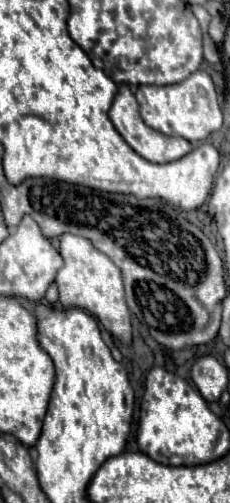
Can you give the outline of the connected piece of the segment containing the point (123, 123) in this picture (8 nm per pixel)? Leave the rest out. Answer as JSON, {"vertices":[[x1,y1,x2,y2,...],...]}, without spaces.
{"vertices":[[119,84,119,92,109,108,109,118,115,126,115,130,123,136,123,140,139,154,143,156,145,160,149,162,155,162,155,164,167,164,167,162,173,162,173,160,179,160,183,158,185,154,189,154,193,150,191,142,187,142,185,138,173,138,173,136,165,136,149,126,145,126,145,122,141,120,139,116,139,106,137,106,137,100,133,96,133,92,129,90,127,84]]}

